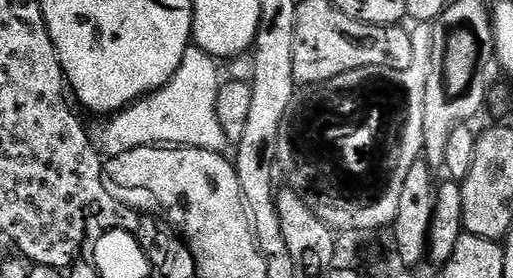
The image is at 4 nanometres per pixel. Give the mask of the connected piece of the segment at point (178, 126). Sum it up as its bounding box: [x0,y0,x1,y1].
[90,51,229,158]

